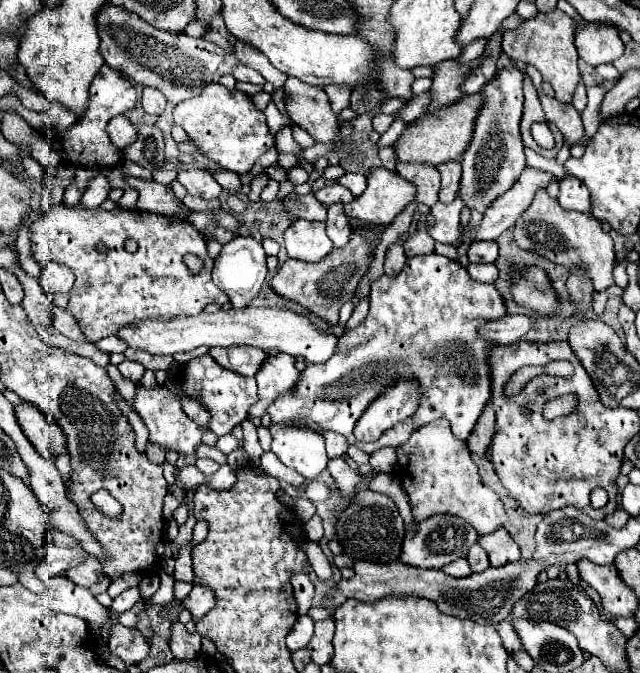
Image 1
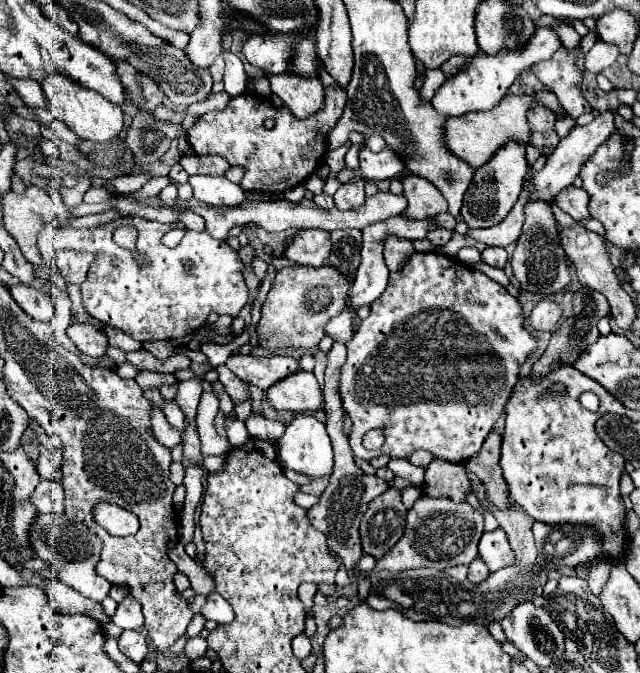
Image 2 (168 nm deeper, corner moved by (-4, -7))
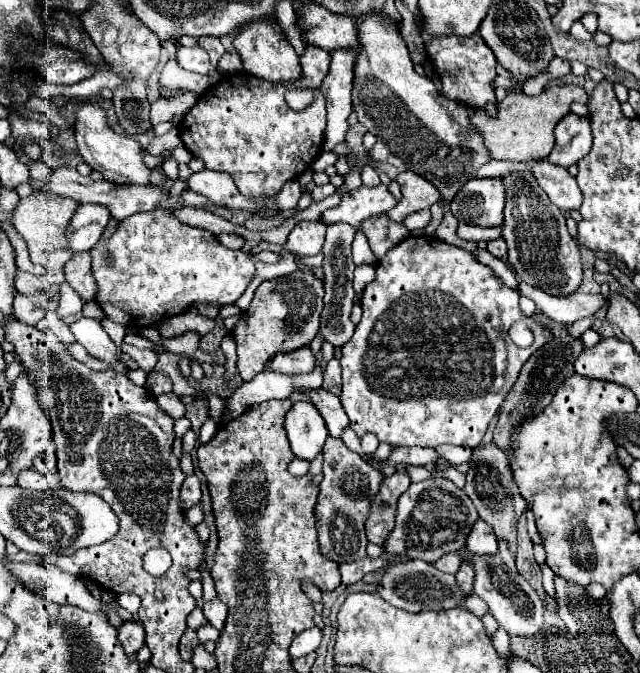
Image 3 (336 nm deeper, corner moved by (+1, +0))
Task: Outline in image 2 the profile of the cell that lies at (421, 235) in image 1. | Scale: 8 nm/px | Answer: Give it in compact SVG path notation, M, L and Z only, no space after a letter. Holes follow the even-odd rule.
M435 228L435 230L431 230L431 232L427 234L427 238L431 240L431 244L433 244L435 248L445 246L445 244L451 240L451 236L453 236L453 232L451 232L451 230L445 230L445 228Z

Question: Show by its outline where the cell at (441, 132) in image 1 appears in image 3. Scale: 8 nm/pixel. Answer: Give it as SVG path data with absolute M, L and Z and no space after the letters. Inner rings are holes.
M554 85L544 89L536 97L528 97L520 91L508 93L500 103L496 103L498 113L492 117L486 109L470 107L470 123L474 131L478 131L484 139L484 145L492 159L508 159L508 161L528 161L528 159L546 159L554 145L554 125L562 117L570 113L570 103L578 101L582 105L588 103L588 95L582 87L576 85Z

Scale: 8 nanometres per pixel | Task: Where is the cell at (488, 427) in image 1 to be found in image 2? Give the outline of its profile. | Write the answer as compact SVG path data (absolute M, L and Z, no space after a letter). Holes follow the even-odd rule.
M491 432L483 448L463 466L483 482L487 504L497 510L507 510L511 508L511 500L509 500L507 482L499 466L499 458L501 458L501 436L497 432Z

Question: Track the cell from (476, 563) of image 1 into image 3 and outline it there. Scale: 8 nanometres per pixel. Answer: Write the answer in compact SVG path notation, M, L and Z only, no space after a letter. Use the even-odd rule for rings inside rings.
M464 561L456 573L456 583L466 591L472 593L472 583L474 583L474 567L470 565L470 561Z

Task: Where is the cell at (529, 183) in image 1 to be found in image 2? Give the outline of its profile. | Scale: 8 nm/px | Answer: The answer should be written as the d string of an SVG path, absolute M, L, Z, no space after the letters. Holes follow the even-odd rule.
M611 110L605 112L605 114L599 114L591 124L573 126L571 132L569 132L565 138L559 140L561 144L557 144L557 148L553 150L553 154L547 156L545 168L543 168L541 172L533 172L533 180L531 180L531 182L535 184L535 194L533 194L531 200L541 198L541 200L545 200L545 202L551 202L551 200L553 200L551 196L555 196L561 188L571 186L573 180L577 178L581 166L583 166L583 164L589 160L589 156L611 136L613 130L615 130L615 126L613 126L613 112L611 112Z

